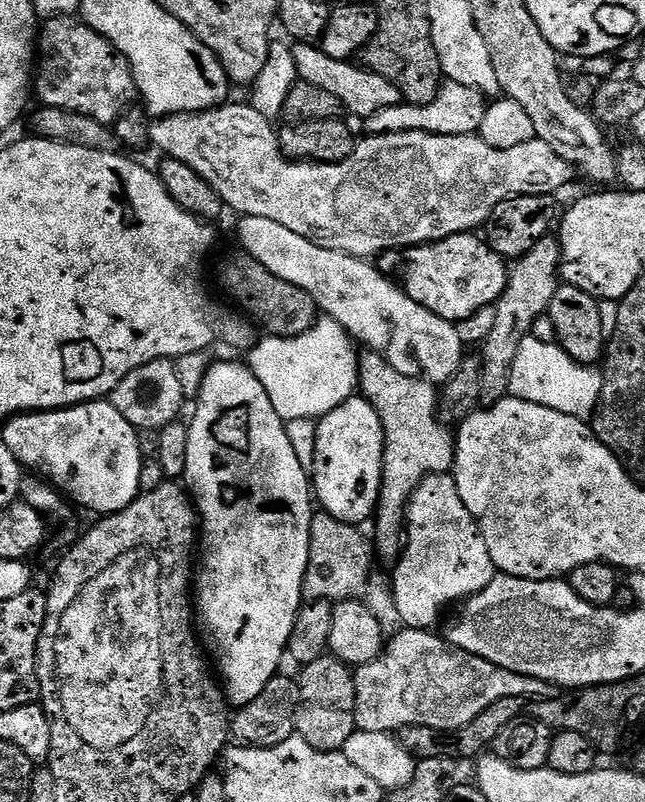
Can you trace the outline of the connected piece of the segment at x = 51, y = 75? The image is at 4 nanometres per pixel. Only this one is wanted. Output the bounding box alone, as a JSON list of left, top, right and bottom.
[34,15,138,126]

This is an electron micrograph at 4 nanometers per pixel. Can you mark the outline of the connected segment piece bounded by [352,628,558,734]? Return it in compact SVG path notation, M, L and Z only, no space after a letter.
M404 628L393 640L391 637L385 643L384 651L378 658L355 669L356 705L352 713L359 731L396 734L406 728L430 726L434 730L453 732L474 722L474 718L478 718L478 714L482 714L486 706L502 698L545 700L557 696L557 685L511 672L502 666L494 666L494 662L455 648L443 635L435 636L436 634L435 631L422 628Z

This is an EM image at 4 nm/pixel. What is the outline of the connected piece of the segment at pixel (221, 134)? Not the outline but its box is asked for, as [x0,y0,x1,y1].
[148,103,574,258]

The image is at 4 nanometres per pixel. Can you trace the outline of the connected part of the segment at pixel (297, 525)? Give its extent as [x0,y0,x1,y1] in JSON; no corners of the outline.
[182,363,314,709]

